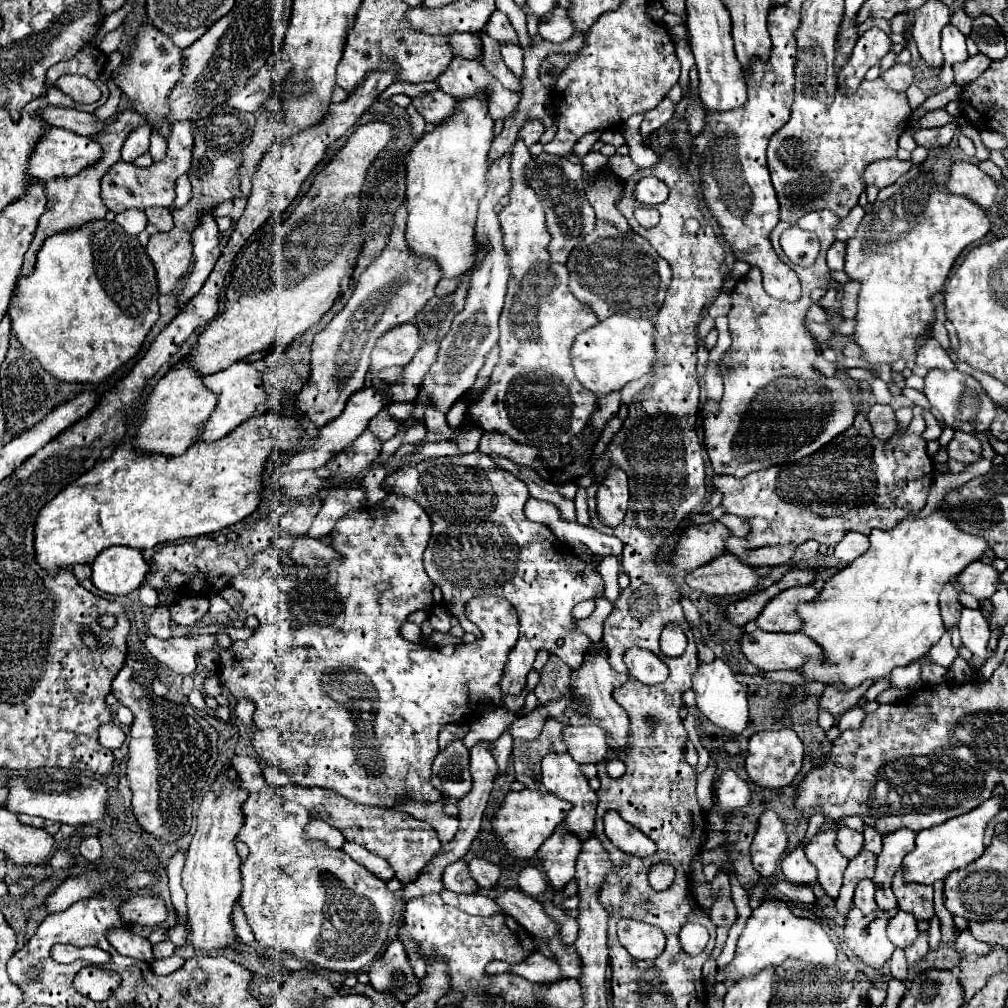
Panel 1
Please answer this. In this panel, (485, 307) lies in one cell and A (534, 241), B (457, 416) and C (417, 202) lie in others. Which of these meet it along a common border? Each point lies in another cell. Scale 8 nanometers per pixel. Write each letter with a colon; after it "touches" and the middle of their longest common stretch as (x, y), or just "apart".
A: touches (507, 281)
B: touches (454, 403)
C: touches (475, 220)

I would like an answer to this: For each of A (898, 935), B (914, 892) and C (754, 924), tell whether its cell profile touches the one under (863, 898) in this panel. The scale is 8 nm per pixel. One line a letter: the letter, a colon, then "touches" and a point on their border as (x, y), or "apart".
A: apart
B: apart
C: apart

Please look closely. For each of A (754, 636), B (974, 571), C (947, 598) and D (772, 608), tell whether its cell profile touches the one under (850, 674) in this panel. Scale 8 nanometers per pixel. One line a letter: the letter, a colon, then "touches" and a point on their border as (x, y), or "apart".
A: touches (816, 643)
B: touches (966, 566)
C: touches (939, 606)
D: touches (799, 615)

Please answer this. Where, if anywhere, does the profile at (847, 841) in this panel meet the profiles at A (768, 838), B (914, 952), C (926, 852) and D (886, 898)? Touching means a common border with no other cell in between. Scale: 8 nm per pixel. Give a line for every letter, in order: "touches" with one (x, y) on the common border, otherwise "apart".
A: apart
B: apart
C: apart
D: apart

